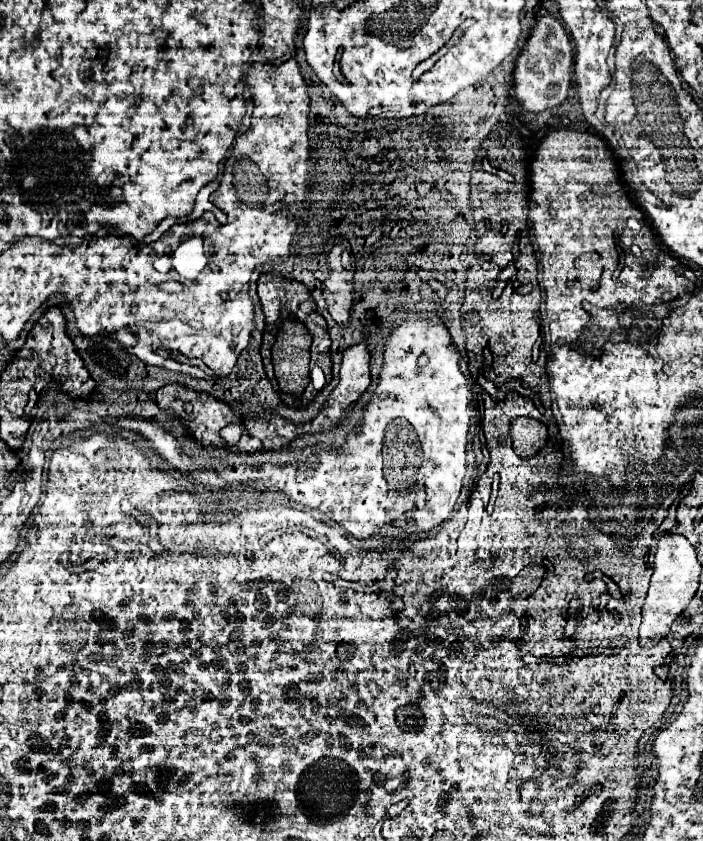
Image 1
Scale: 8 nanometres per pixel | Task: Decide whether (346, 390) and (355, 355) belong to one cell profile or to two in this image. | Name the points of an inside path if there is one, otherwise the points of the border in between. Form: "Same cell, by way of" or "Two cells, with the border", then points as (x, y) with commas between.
Same cell, by way of (347, 374)

